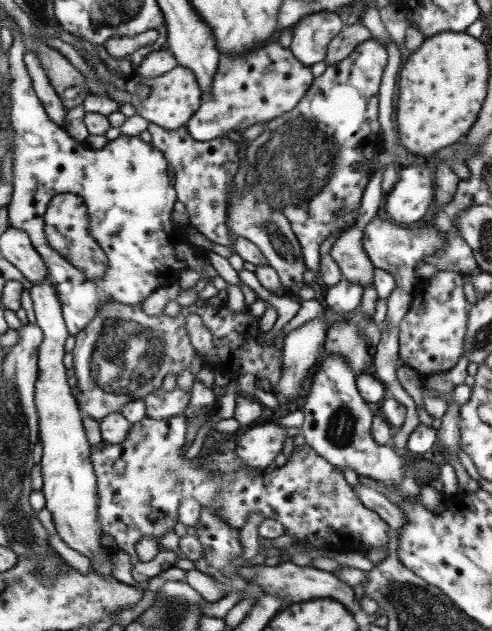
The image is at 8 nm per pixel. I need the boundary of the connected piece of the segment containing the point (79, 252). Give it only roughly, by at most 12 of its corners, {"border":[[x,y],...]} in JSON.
{"border":[[56,195],[42,219],[46,240],[90,280],[110,263],[90,234],[86,201]]}

